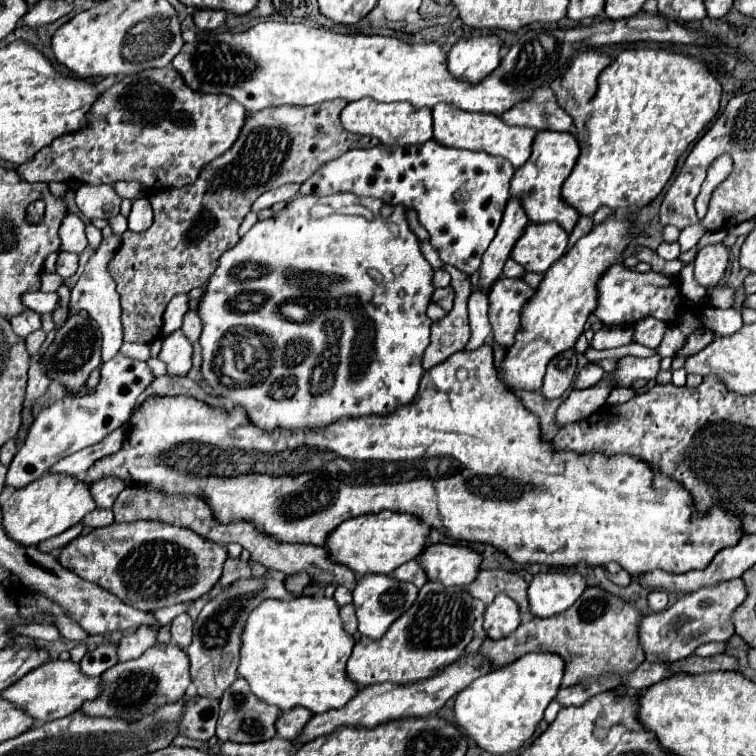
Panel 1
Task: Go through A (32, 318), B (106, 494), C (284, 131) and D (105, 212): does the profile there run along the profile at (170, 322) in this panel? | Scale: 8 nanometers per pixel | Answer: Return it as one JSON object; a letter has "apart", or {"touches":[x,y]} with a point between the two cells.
{"A":"apart","B":"apart","C":{"touches":[166,306]},"D":"apart"}

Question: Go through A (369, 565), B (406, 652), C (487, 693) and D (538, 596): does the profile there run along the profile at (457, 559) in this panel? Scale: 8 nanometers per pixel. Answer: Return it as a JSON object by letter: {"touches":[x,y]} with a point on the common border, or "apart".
{"A":{"touches":[423,551]},"B":{"touches":[446,585]},"C":"apart","D":"apart"}

